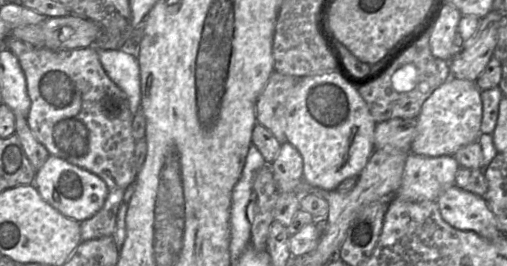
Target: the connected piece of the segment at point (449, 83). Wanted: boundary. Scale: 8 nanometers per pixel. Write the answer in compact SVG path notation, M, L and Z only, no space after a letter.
M449 78L424 102L416 118L417 134L410 153L425 157L451 156L461 147L478 140L482 122L481 90L476 82Z

